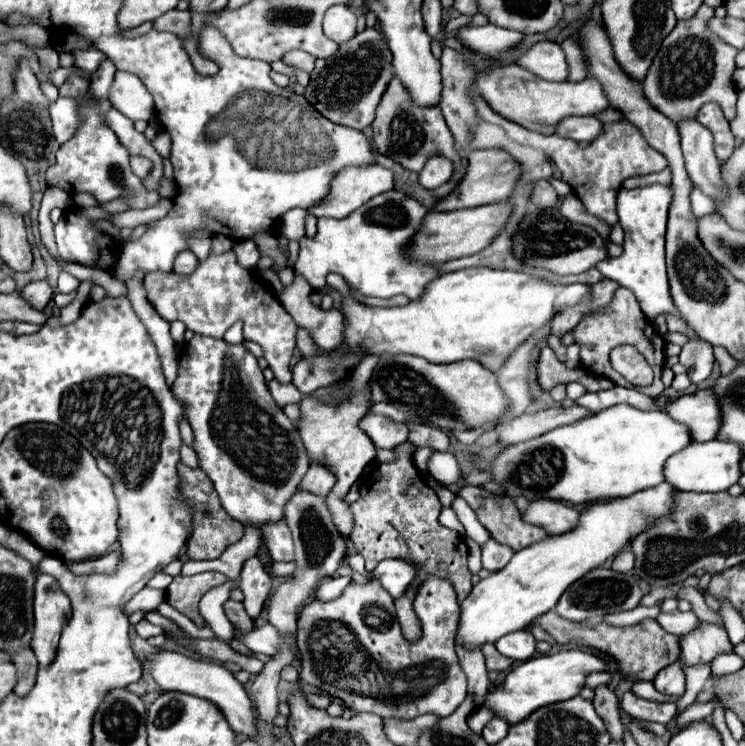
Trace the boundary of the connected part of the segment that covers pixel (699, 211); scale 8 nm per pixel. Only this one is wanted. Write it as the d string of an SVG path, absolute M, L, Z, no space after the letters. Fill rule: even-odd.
M698 187L692 189L690 201L692 201L692 211L696 217L704 217L704 215L712 213L712 199L708 195L704 195Z

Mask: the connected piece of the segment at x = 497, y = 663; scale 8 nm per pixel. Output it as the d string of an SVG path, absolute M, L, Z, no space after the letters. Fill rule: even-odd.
M492 643L484 645L482 653L484 653L484 659L486 659L486 669L488 671L506 671L514 663L510 657L504 657L502 653L498 653L498 649Z

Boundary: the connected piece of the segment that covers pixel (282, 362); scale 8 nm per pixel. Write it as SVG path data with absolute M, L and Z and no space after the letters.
M232 251L224 255L214 255L202 263L198 263L196 273L184 277L170 273L148 273L144 277L144 289L146 297L152 303L152 307L158 311L160 317L166 321L182 321L186 329L208 335L208 337L222 337L226 329L242 319L244 321L244 339L254 341L264 349L264 357L274 373L274 377L288 385L292 383L290 373L290 359L296 347L296 323L292 317L284 311L280 301L276 299L272 287L264 281L254 277L252 271L240 267L236 263L236 257Z

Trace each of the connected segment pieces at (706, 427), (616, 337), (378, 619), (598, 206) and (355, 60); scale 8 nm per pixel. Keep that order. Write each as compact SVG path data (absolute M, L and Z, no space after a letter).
M710 389L676 397L668 403L664 413L684 423L692 441L712 441L720 427L720 407Z
M618 287L616 293L614 293L614 297L612 297L612 301L610 301L610 305L606 305L600 311L588 313L574 327L576 343L580 345L580 363L584 365L584 369L588 369L594 375L608 377L616 385L630 387L630 383L618 371L612 369L612 365L608 361L608 351L612 351L618 345L624 345L624 343L632 345L632 347L636 347L644 355L644 359L648 361L648 365L654 369L654 381L650 385L646 385L646 387L636 387L636 389L642 391L642 393L646 393L646 395L650 395L650 397L658 397L664 391L664 385L660 381L660 375L662 375L662 369L664 369L664 341L660 337L656 337L656 335L650 335L650 331L646 327L652 327L652 325L646 319L646 315L640 311L640 305L638 305L636 297L630 293L630 289Z
M426 577L416 595L416 615L424 627L418 641L408 641L402 635L400 623L396 623L396 611L392 595L380 587L376 581L350 583L346 591L334 601L312 601L298 617L298 649L300 649L300 677L308 685L314 685L338 697L344 705L356 713L376 713L380 717L414 719L424 713L434 713L438 717L448 717L466 697L466 675L458 665L454 651L454 631L458 625L458 601L452 583L440 577Z
M620 119L616 123L604 125L604 133L600 133L586 149L582 149L572 139L562 139L556 135L540 135L514 123L506 123L504 127L512 127L512 135L518 143L544 151L560 169L562 181L568 183L574 195L582 201L584 211L608 223L608 227L614 227L618 223L616 195L622 181L636 175L656 173L668 167L668 159L660 155L656 149L652 149L644 139L644 135L640 133L640 129L636 129L636 125L632 125L628 119Z
M364 29L362 33L358 33L352 41L346 41L344 45L340 45L336 57L332 59L318 59L316 67L312 71L312 83L306 89L306 99L330 121L338 123L338 125L346 125L346 127L354 127L354 129L366 129L372 121L374 121L374 111L388 87L388 83L392 81L392 51L388 49L388 41L386 37L378 31L378 29Z

